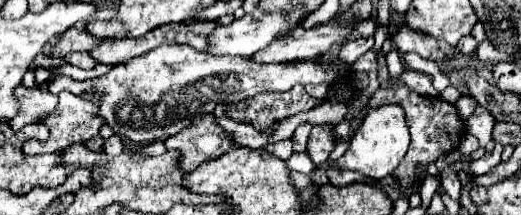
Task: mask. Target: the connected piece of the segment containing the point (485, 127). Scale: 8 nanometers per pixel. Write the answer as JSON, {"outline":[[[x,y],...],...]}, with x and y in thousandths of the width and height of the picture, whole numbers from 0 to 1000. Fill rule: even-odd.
{"outline":[[[916,493],[912,521],[893,558],[893,577],[896,577],[896,623],[912,633],[919,651],[919,670],[931,679],[931,623],[942,623],[950,549],[931,502]]]}

